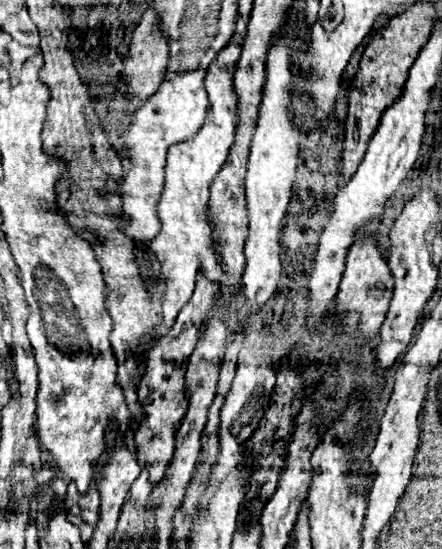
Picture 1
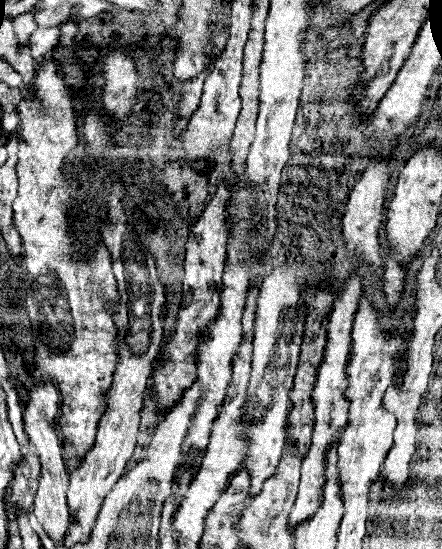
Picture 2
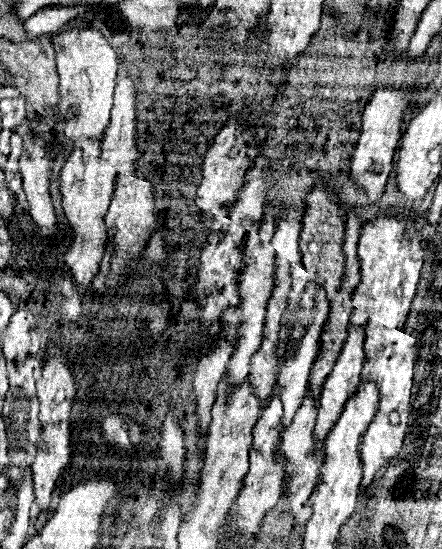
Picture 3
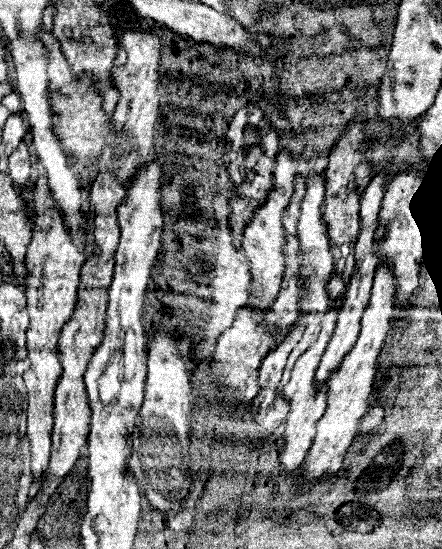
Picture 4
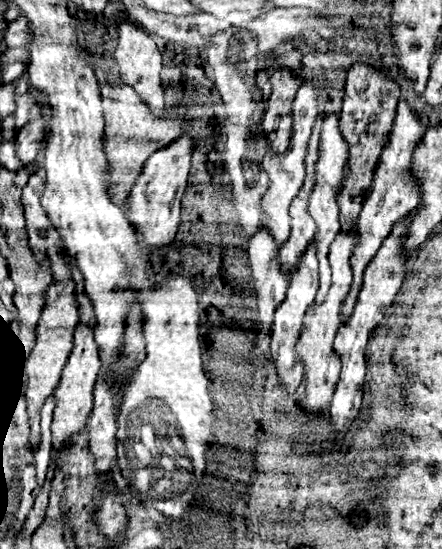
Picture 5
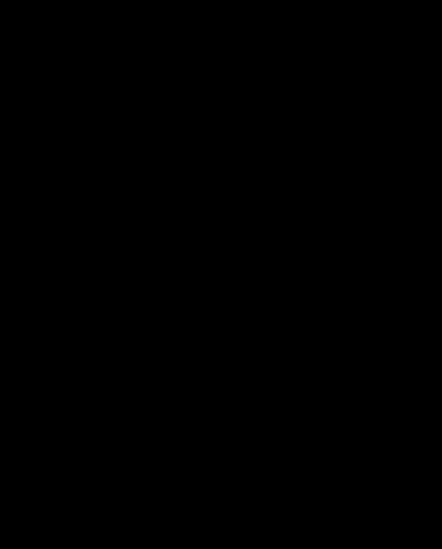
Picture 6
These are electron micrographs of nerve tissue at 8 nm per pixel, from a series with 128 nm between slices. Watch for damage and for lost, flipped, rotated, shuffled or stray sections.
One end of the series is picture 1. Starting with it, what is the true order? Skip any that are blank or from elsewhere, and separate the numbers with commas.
1, 2, 3, 4, 5

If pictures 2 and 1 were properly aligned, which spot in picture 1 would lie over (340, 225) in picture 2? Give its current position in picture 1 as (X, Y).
(351, 228)

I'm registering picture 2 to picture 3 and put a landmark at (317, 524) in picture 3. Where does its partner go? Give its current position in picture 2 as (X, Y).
(309, 528)

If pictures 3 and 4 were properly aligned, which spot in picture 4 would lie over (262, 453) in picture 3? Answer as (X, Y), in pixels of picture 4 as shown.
(243, 448)

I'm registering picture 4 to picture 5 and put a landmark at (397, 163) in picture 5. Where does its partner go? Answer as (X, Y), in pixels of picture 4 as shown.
(399, 159)

